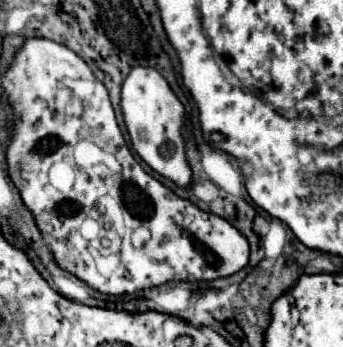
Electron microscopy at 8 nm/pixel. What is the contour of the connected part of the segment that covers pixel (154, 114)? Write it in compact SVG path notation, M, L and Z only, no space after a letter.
M144 66L132 68L132 72L128 74L122 86L122 112L124 112L126 128L130 132L132 146L140 154L140 158L152 170L170 178L178 186L188 186L192 180L192 172L186 162L184 140L180 134L184 106L170 90L168 82L154 68L144 68Z

